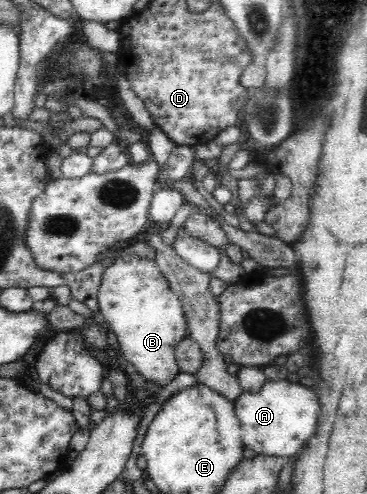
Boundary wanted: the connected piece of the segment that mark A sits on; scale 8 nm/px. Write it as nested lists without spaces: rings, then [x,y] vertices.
[[[267,380],[259,391],[243,391],[234,402],[234,411],[240,422],[242,443],[255,450],[257,455],[291,457],[295,450],[303,448],[311,430],[315,430],[315,414],[319,414],[319,402],[309,388],[291,384],[287,380]]]

